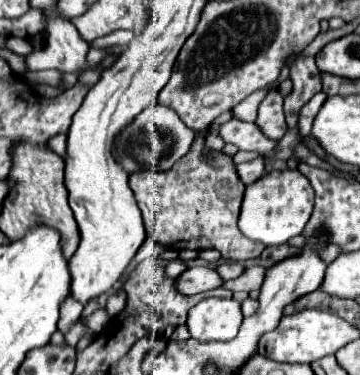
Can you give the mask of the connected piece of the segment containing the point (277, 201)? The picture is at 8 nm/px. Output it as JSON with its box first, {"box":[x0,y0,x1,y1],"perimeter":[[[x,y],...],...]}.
{"box":[239,169,313,245],"perimeter":[[[299,169],[285,171],[269,171],[259,181],[247,185],[241,215],[239,215],[239,231],[263,245],[281,245],[289,239],[303,233],[309,217],[313,213],[313,189]]]}

